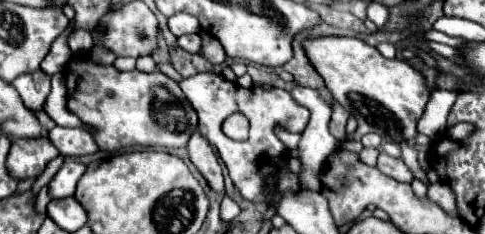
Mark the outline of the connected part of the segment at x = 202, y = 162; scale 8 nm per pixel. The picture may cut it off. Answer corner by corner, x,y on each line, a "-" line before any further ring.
194,132
190,136
190,142
188,142
188,154
190,154
190,160
194,166
198,166
198,170
202,172
202,176
208,180
208,184
222,192
224,190
224,180
222,180
222,168
218,164
218,158
214,154
214,148
210,146
210,142
200,134
200,132

